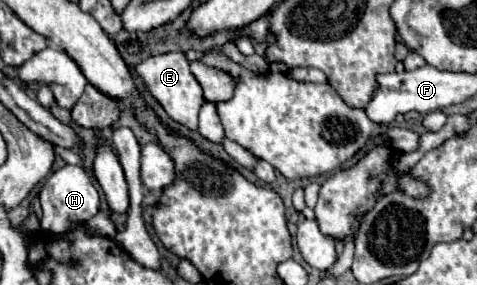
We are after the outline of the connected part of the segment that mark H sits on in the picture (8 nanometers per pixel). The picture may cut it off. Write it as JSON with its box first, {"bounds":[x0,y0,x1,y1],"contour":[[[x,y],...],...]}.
{"bounds":[40,165,100,237],"contour":[[[64,165],[62,169],[54,171],[44,187],[40,189],[40,203],[44,209],[44,217],[40,221],[40,229],[48,233],[50,237],[62,237],[66,235],[74,225],[80,225],[96,215],[100,211],[100,193],[86,175],[84,167],[80,165]]]}

